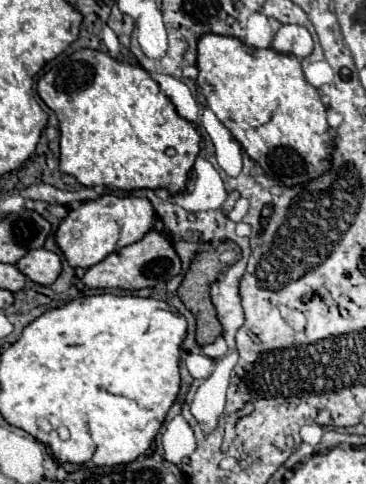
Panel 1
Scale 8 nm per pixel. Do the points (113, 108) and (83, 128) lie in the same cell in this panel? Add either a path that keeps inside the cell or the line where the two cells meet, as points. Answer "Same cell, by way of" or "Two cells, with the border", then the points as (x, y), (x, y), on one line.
Same cell, by way of (93, 127)

